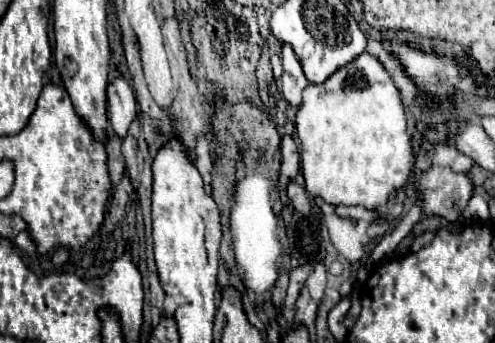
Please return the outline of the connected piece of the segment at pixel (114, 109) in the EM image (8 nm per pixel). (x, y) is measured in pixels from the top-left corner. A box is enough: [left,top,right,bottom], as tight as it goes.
[108,77,136,137]

